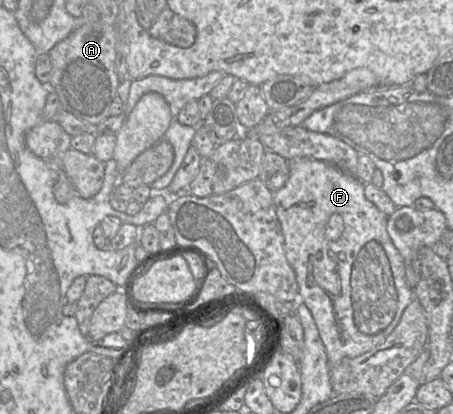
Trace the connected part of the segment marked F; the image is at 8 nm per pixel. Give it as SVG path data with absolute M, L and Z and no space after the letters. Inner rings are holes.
M295 158L288 161L290 171L289 178L285 185L273 194L273 199L284 236L286 258L296 274L299 293L303 298L304 304L308 307L313 316L320 338L325 346L330 375L331 366L336 366L343 358L358 357L376 346L383 344L398 325L406 307L415 297L413 289L410 288L406 279L406 261L393 244L387 232L388 216L381 212L365 197L365 184L357 177L344 173L334 165L323 161L309 158Z

